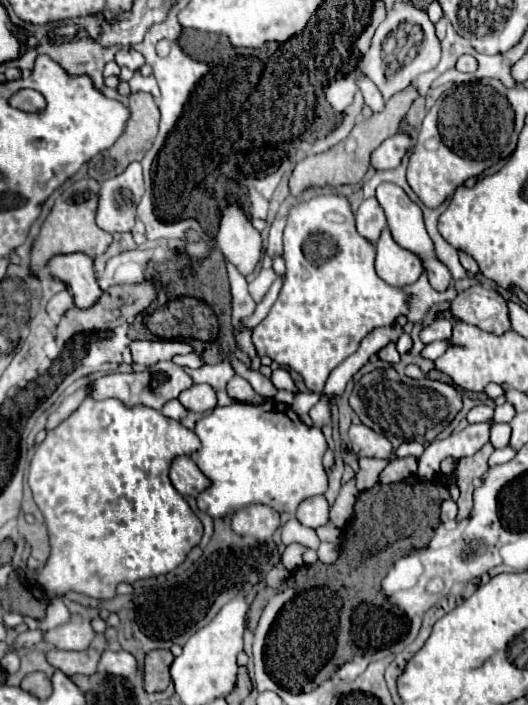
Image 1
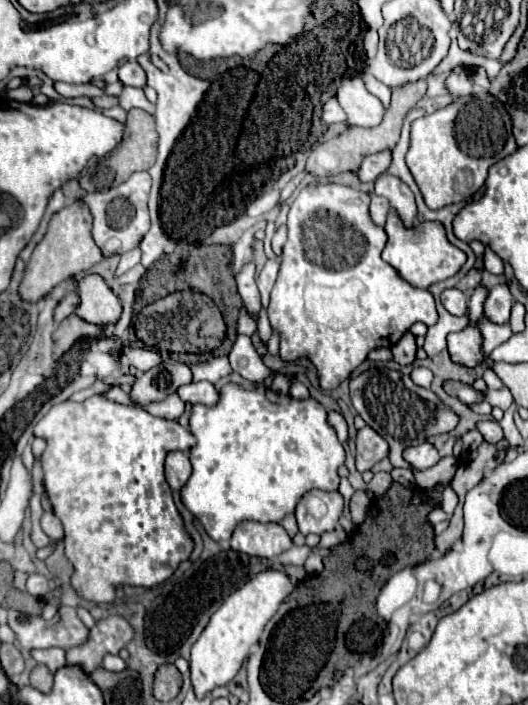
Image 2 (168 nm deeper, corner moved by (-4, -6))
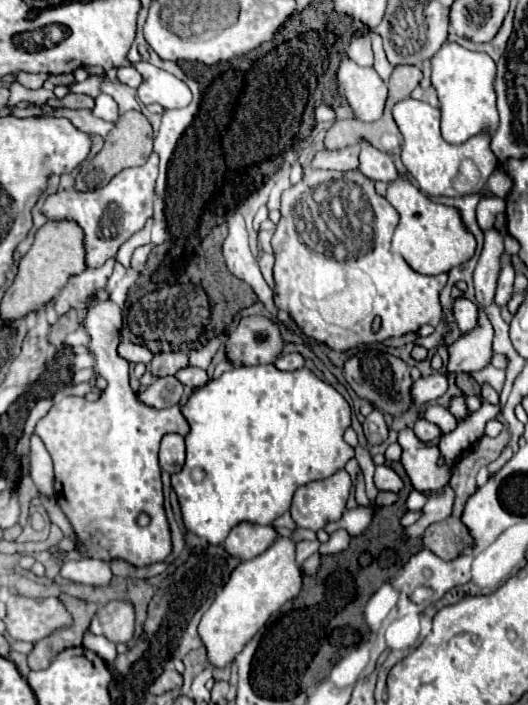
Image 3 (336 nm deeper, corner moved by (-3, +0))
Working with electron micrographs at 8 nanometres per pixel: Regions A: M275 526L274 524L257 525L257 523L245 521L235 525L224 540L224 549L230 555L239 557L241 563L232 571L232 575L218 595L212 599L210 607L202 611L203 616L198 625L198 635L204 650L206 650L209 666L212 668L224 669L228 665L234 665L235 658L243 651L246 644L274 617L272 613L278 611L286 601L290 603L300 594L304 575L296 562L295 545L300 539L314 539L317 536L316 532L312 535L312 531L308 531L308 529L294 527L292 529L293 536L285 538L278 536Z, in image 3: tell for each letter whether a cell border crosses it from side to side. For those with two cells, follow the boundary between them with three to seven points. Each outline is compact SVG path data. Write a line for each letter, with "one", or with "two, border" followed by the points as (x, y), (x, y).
A: two, border (279, 536), (267, 549), (256, 556), (241, 561)

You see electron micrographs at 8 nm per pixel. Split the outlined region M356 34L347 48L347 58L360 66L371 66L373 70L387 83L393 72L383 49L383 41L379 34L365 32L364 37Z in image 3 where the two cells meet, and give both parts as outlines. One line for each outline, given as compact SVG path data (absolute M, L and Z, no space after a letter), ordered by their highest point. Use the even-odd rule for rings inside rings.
M365 32L364 37L356 34L347 48L347 58L355 61L360 66L373 66L373 50L371 46L371 37Z
M369 33L371 37L371 46L373 50L373 70L376 70L376 73L382 79L383 83L387 83L391 74L393 72L393 67L391 67L388 58L385 55L383 49L383 41L379 34Z

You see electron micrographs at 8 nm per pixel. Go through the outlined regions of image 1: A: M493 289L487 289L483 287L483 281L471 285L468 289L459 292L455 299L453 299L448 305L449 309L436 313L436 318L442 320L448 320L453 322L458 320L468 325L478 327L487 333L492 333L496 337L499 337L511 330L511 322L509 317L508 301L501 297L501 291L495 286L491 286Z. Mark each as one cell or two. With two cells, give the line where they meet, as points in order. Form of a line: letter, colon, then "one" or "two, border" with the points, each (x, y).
A: one

